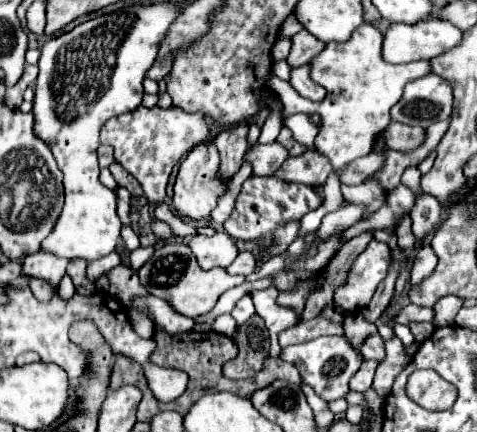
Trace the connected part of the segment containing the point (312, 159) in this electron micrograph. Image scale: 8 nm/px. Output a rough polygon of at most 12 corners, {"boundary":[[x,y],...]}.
{"boundary":[[317,150],[289,158],[272,176],[321,188],[332,172]]}

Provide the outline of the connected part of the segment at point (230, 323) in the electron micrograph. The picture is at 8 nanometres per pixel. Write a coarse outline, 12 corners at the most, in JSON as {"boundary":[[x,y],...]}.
{"boundary":[[230,314],[211,323],[212,331],[232,336],[236,321]]}

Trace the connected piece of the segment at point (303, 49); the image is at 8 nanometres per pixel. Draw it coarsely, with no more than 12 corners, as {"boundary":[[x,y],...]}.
{"boundary":[[307,30],[291,40],[287,60],[293,68],[307,64],[325,48]]}

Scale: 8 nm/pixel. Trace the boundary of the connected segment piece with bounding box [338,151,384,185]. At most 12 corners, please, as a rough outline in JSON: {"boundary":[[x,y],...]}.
{"boundary":[[382,151],[370,152],[338,171],[341,183],[358,185],[384,164]]}

